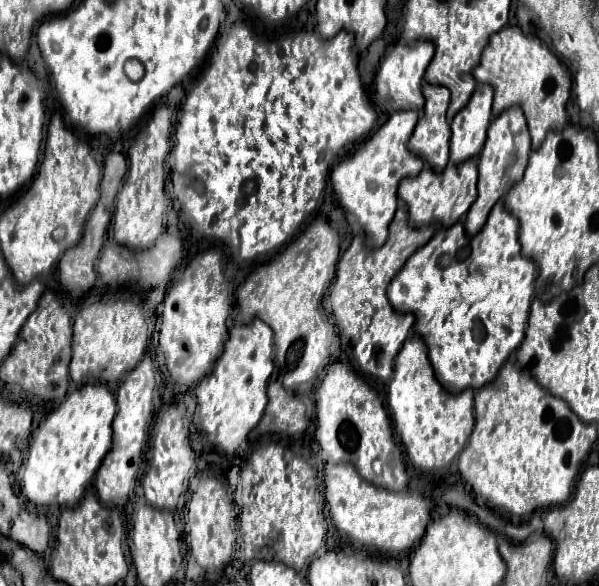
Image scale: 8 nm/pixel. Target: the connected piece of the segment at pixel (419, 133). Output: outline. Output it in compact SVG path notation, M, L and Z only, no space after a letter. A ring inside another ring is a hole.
M424 83L424 117L418 121L408 149L428 161L432 169L444 169L448 163L448 141L450 141L450 125L446 121L446 109L450 101L450 91L446 87Z

